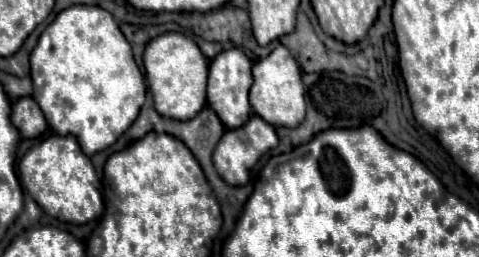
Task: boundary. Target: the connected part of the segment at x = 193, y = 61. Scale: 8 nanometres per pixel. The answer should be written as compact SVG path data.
M165 32L153 38L143 54L143 66L147 76L147 86L151 90L155 110L161 116L175 120L191 120L205 106L205 86L207 86L207 66L209 60L201 54L199 46L181 32Z

